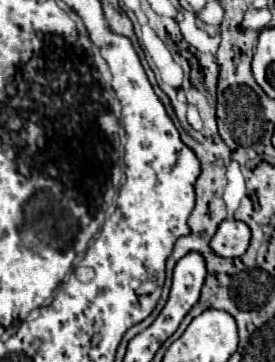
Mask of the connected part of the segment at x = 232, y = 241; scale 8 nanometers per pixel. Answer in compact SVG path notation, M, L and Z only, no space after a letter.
M228 218L218 226L216 236L212 238L210 246L218 256L234 258L242 256L250 244L250 228L246 222Z

